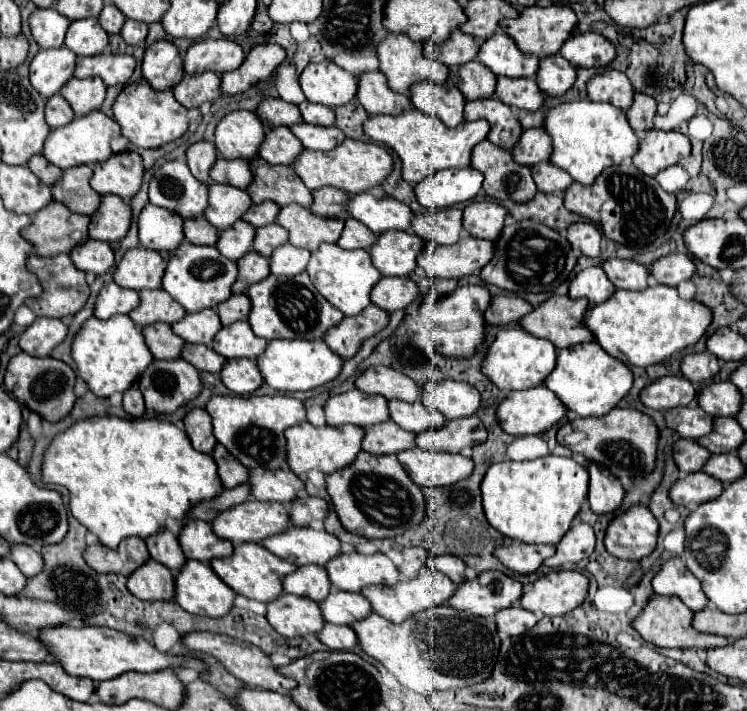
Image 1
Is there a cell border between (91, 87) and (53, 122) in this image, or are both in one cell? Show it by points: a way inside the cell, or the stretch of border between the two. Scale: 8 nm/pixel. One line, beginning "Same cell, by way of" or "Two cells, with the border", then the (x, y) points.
Two cells, with the border (60, 93), (68, 101), (68, 104), (72, 106), (72, 110), (74, 110), (75, 112), (75, 117)

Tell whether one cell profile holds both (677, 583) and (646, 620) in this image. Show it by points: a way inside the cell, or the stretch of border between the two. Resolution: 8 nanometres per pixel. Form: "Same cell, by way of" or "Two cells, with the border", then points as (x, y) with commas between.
Two cells, with the border (653, 593), (664, 596), (676, 595), (693, 613)

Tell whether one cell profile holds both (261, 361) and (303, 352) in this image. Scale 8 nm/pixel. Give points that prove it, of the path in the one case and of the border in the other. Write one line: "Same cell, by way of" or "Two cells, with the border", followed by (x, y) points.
Same cell, by way of (282, 358)

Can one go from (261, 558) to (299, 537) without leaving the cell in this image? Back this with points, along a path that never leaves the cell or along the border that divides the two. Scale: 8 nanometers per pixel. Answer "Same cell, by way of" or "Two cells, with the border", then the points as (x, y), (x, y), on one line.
Two cells, with the border (262, 543), (262, 546), (267, 548), (272, 554), (295, 564), (297, 567)

